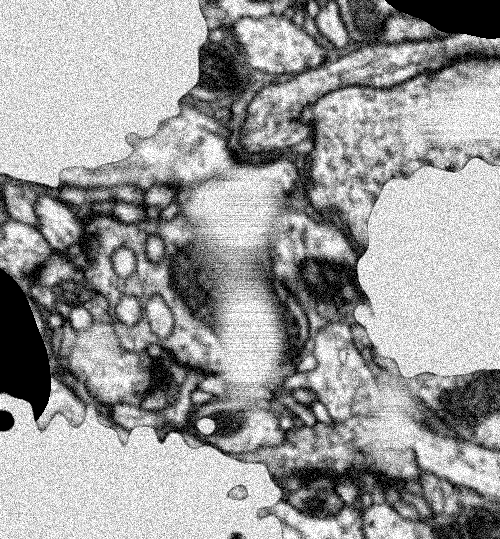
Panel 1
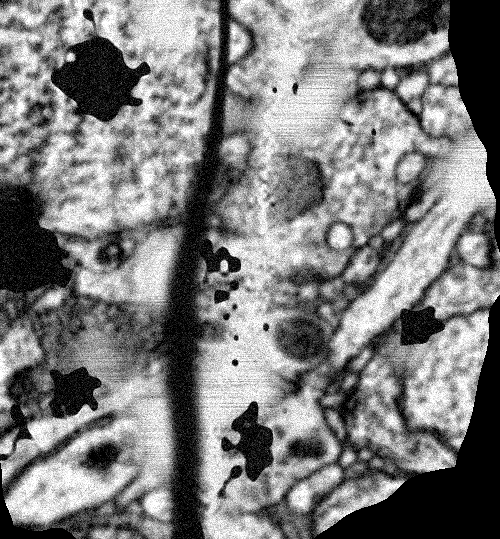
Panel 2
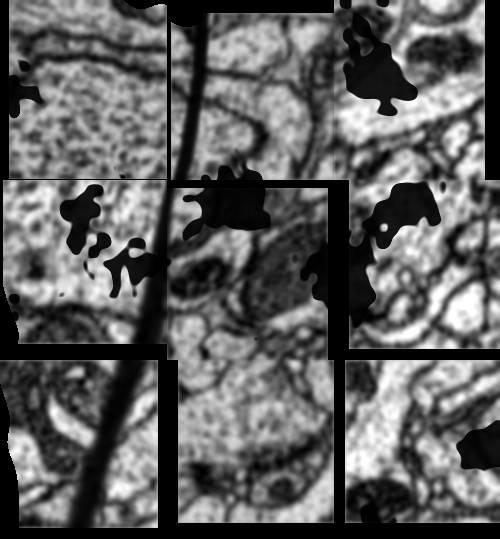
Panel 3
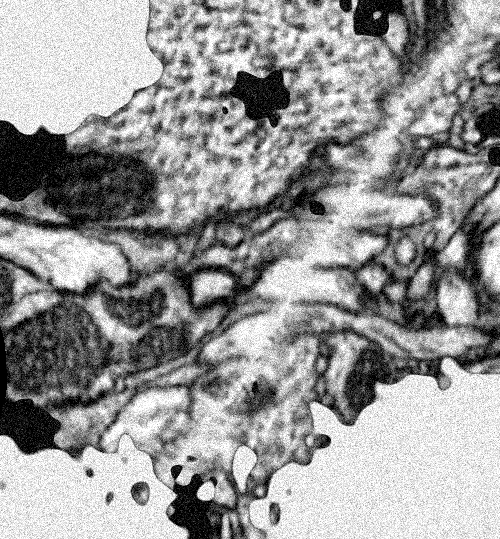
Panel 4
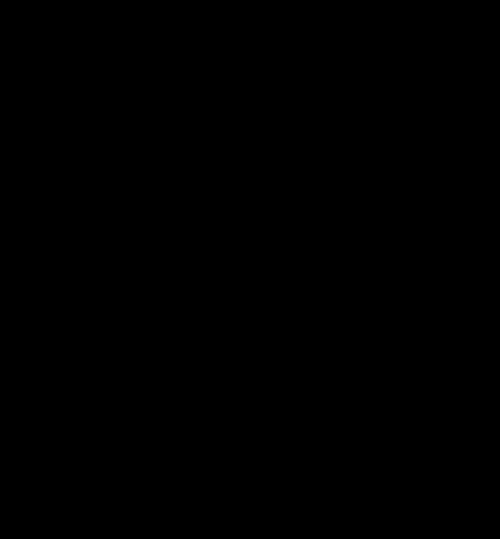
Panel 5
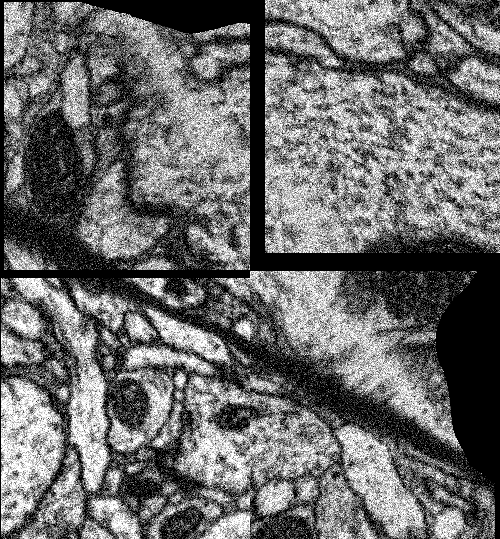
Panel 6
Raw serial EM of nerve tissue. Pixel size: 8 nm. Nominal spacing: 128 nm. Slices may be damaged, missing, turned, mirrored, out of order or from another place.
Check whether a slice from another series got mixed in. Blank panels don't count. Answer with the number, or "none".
none

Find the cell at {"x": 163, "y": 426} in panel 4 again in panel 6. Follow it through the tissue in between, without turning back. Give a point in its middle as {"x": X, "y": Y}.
{"x": 369, "y": 465}

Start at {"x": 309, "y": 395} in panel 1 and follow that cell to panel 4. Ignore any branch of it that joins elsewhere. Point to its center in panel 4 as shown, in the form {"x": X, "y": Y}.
{"x": 248, "y": 424}

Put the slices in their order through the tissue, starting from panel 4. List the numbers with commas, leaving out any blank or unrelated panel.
4, 6, 2, 3, 1

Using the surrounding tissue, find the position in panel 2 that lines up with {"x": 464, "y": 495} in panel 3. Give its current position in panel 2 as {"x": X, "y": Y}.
{"x": 396, "y": 452}

